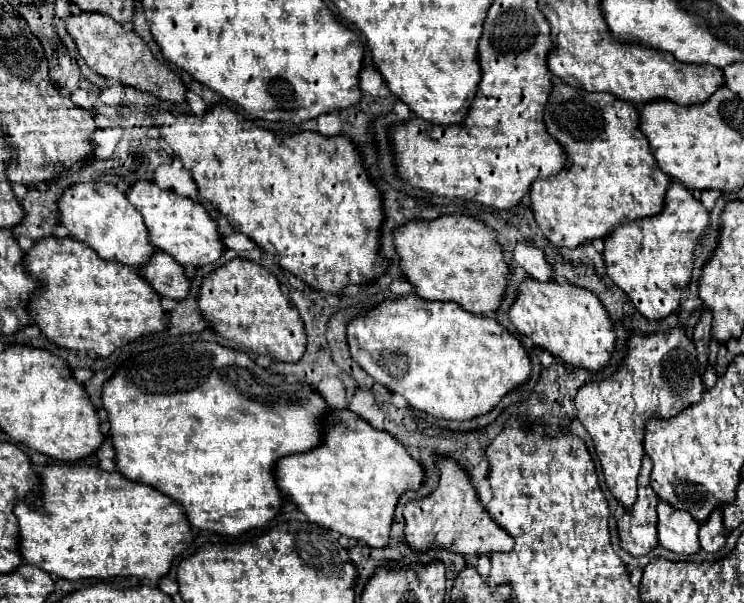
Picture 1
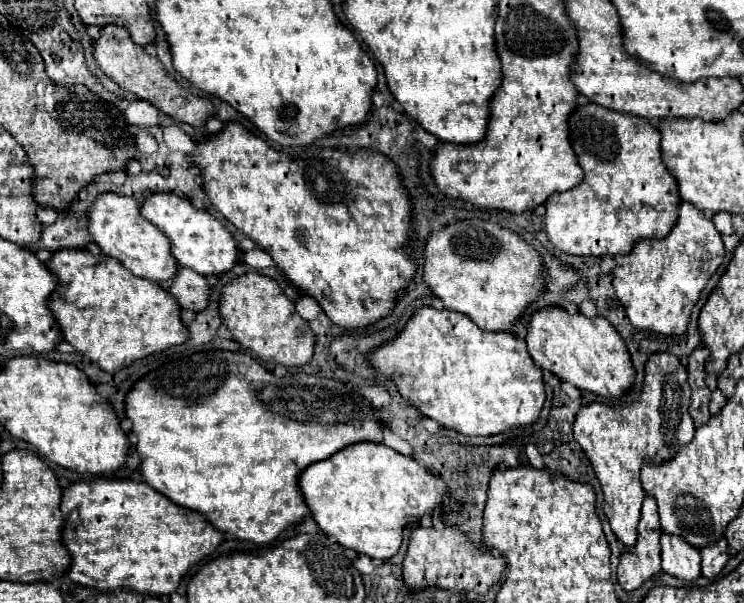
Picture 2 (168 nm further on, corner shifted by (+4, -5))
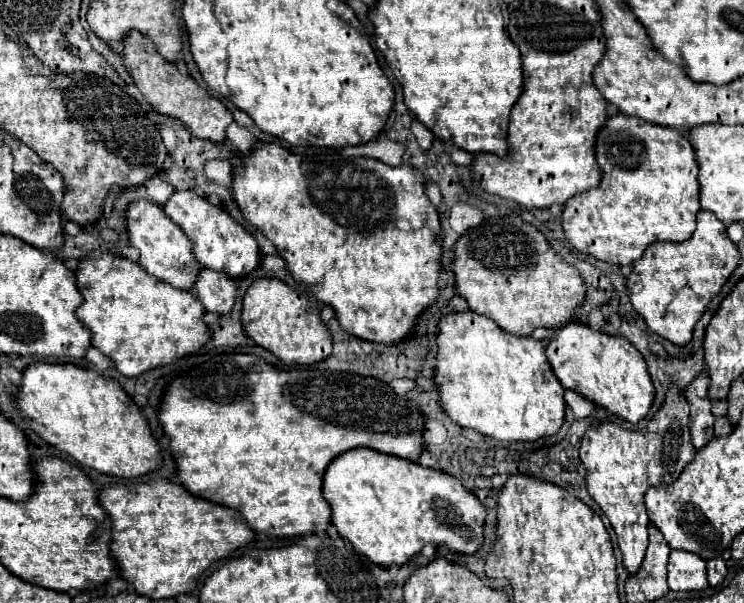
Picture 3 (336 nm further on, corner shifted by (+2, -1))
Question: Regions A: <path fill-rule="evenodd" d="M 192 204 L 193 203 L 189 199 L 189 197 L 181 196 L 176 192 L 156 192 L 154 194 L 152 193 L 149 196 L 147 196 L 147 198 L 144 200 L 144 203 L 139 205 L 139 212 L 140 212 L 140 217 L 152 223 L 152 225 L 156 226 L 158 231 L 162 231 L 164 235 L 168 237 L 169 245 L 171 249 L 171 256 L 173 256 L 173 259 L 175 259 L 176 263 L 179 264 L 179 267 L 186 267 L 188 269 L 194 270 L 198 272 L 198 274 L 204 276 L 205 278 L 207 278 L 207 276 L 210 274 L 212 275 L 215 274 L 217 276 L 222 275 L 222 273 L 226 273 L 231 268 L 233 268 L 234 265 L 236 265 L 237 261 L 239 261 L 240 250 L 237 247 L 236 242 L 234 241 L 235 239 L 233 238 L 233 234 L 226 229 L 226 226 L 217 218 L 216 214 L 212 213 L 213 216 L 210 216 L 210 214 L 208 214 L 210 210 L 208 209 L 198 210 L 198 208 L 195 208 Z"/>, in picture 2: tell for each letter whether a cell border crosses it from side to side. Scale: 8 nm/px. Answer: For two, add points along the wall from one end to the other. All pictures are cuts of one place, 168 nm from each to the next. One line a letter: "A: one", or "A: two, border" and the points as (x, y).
A: one

